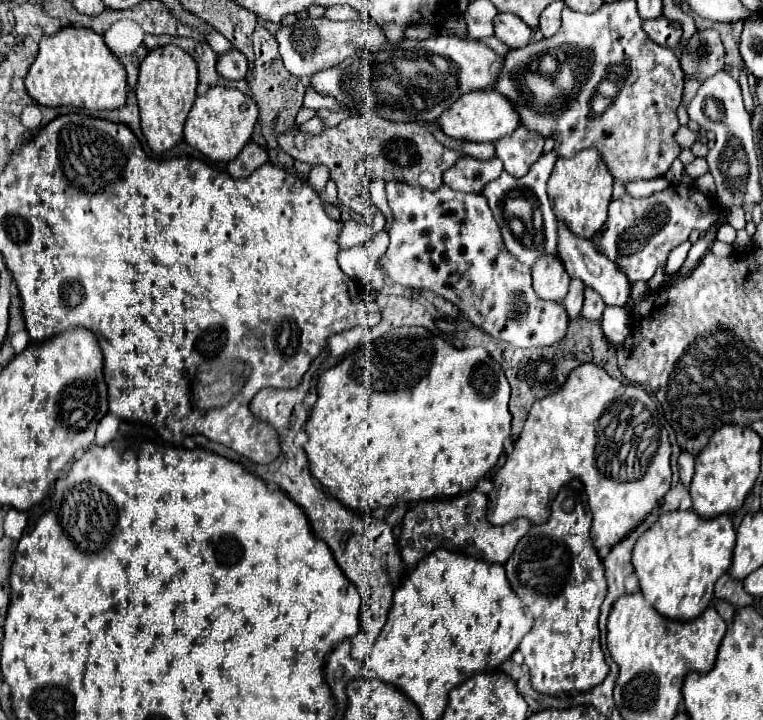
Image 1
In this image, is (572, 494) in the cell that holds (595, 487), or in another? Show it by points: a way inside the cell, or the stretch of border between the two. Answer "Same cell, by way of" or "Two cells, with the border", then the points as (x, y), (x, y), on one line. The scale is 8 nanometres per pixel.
Two cells, with the border (545, 523), (550, 518), (551, 504), (560, 492), (560, 489), (569, 482), (578, 481), (585, 489), (589, 510), (591, 511), (590, 530)

